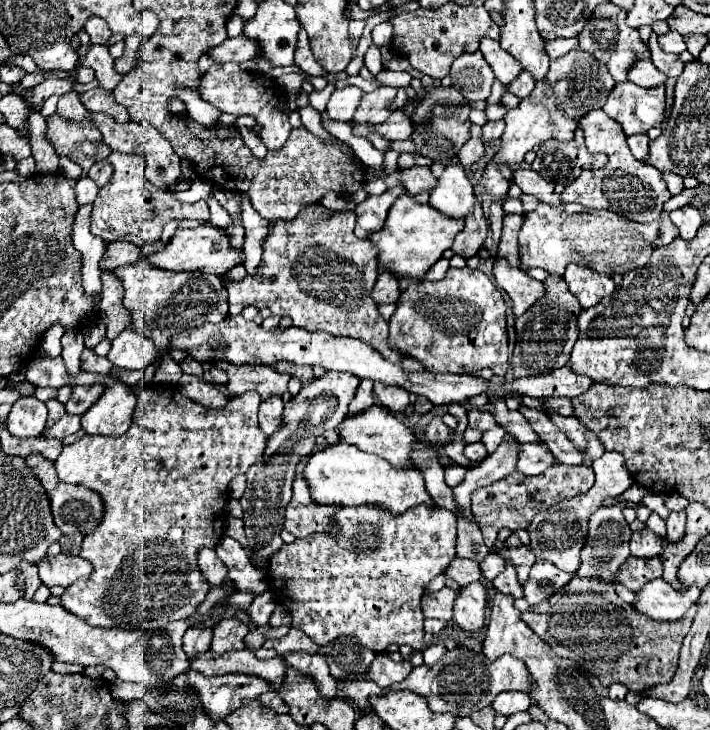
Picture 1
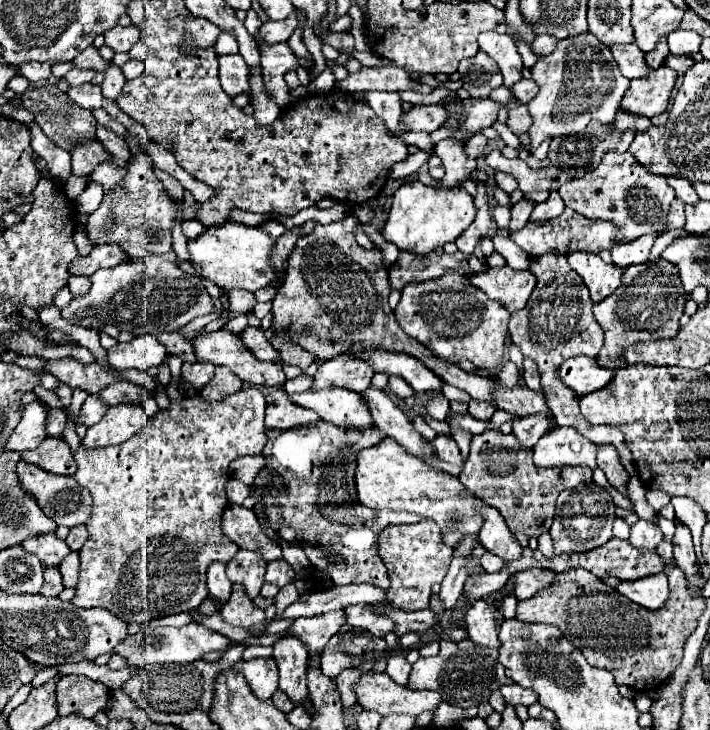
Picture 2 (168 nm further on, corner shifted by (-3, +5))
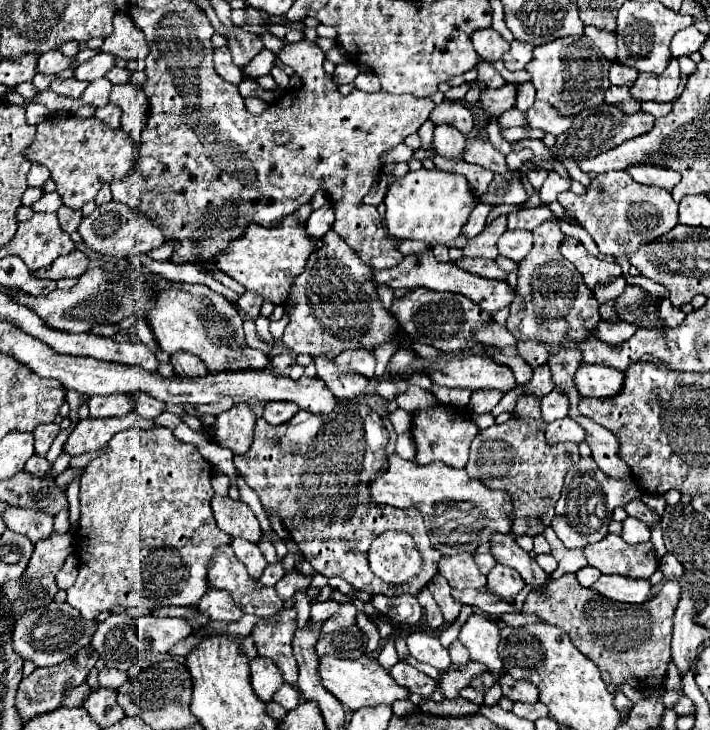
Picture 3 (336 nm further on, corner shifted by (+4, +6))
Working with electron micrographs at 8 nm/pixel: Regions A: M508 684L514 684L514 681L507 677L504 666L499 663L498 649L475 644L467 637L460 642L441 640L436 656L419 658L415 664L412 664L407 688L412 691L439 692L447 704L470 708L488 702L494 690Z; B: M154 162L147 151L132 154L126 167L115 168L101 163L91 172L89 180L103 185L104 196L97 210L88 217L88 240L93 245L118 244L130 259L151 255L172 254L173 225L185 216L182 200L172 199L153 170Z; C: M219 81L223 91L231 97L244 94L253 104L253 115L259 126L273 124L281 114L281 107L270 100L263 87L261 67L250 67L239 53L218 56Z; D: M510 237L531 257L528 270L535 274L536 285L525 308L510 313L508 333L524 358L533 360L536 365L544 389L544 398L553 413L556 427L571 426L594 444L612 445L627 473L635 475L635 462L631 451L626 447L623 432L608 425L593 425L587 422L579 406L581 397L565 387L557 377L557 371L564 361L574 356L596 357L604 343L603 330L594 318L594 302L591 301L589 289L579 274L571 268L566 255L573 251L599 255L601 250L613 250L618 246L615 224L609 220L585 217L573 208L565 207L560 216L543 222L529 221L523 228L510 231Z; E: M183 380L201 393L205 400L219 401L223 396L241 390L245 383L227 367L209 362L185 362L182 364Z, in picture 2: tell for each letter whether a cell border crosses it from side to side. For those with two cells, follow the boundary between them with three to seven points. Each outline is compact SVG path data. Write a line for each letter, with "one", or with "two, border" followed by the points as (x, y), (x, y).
A: one
B: two, border (126, 166), (125, 173), (113, 187), (104, 193)
C: two, border (251, 67), (249, 75), (251, 99)
D: two, border (565, 256), (557, 252), (548, 252), (531, 258)
E: two, border (216, 365), (211, 379), (200, 392)

